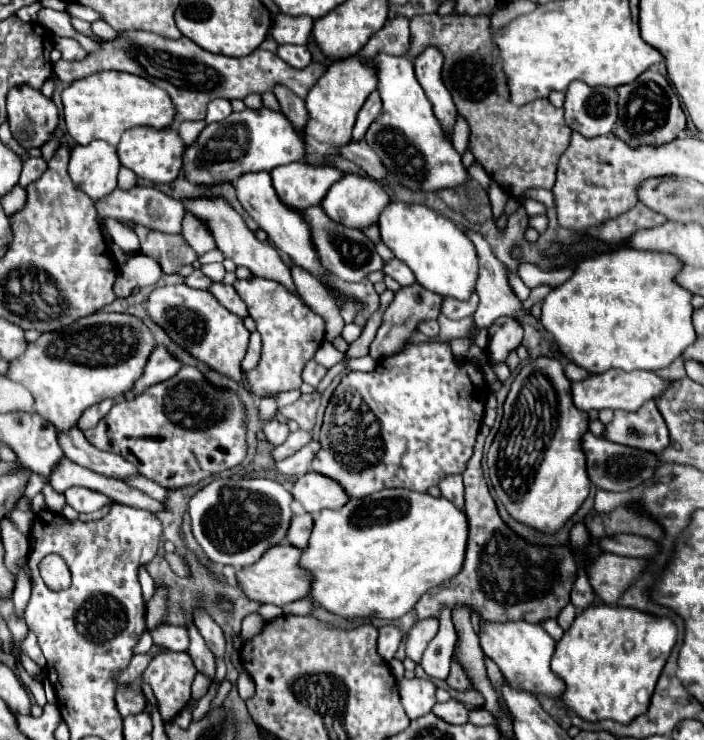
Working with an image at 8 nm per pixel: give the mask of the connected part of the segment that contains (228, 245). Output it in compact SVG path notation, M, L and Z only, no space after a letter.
M190 198L190 200L182 200L184 208L194 214L200 216L200 220L206 224L206 228L210 228L210 234L214 236L216 248L224 254L224 258L230 258L236 266L246 266L252 270L254 276L260 278L270 278L270 280L278 280L280 284L284 284L292 294L296 294L296 286L292 282L290 270L288 266L282 262L282 258L278 256L278 250L268 244L268 242L260 242L246 226L244 218L224 200L224 198Z

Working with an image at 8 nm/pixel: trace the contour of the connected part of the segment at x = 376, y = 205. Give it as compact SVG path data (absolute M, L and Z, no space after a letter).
M346 172L342 180L328 190L326 198L322 200L322 208L340 224L350 228L366 228L378 222L380 212L388 202L390 198L378 182Z

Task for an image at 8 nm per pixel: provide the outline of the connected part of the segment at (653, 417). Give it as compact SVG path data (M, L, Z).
M648 400L638 412L614 412L614 420L610 424L606 424L606 430L602 436L610 442L624 444L630 448L640 448L640 450L654 452L654 454L660 454L670 444L666 422L664 422L662 414L658 412L654 400Z

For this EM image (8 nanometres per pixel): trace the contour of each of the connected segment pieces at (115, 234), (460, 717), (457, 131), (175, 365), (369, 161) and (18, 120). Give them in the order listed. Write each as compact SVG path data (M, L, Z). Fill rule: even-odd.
M110 218L104 220L104 226L106 226L106 230L108 230L112 242L118 244L126 256L138 254L138 250L140 250L138 236L136 236L128 226L124 226L124 224L116 222L116 220L110 220Z
M448 700L444 704L436 704L432 708L432 714L446 720L448 724L466 724L468 722L468 710L456 702L456 700Z
M458 114L456 124L454 125L452 142L456 151L463 156L468 146L470 136L470 127L462 116Z
M154 348L154 352L150 354L150 360L146 362L146 368L142 372L142 376L138 378L138 384L130 390L132 396L142 394L146 388L172 378L176 372L180 370L180 362L176 358L172 358L166 348Z
M364 140L362 142L350 142L340 152L342 152L344 158L352 160L356 166L366 170L366 174L372 176L374 180L386 180L386 176L388 176L386 166L382 164L378 154Z
M16 86L8 92L8 124L22 148L42 148L58 128L58 108L40 90Z

